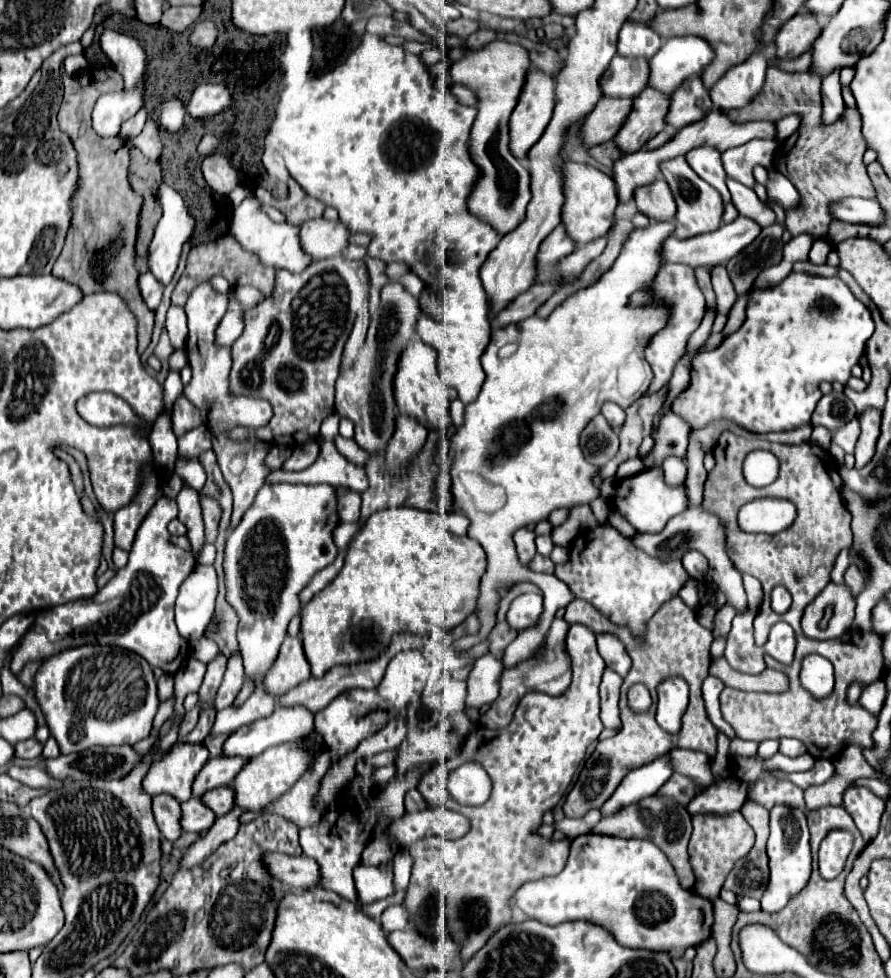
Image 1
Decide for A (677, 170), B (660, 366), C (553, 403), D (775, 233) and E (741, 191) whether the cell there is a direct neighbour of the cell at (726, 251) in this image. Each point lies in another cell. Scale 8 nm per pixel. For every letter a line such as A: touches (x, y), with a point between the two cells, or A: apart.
A: touches (696, 235)
B: touches (681, 263)
C: touches (662, 247)
D: touches (745, 247)
E: touches (751, 219)

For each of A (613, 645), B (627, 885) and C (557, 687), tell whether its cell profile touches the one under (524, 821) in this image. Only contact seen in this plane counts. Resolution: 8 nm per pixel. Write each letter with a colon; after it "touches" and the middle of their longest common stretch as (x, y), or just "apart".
A: touches (604, 661)
B: touches (545, 876)
C: touches (559, 694)

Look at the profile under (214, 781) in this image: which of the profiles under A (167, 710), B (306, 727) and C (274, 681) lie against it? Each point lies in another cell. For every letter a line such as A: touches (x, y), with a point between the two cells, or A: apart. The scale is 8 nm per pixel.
A: apart
B: touches (235, 755)
C: apart

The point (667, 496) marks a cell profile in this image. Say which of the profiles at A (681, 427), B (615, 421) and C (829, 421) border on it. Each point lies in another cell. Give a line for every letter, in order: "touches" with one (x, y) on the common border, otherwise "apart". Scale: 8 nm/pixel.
A: touches (652, 467)
B: apart
C: apart

